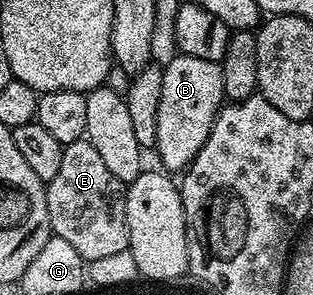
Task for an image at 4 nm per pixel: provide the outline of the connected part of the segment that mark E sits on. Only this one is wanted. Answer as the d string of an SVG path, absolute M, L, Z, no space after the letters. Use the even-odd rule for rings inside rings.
M82 138L65 145L59 171L45 186L50 233L63 238L63 242L68 242L87 262L128 252L126 187L111 174L89 140Z

